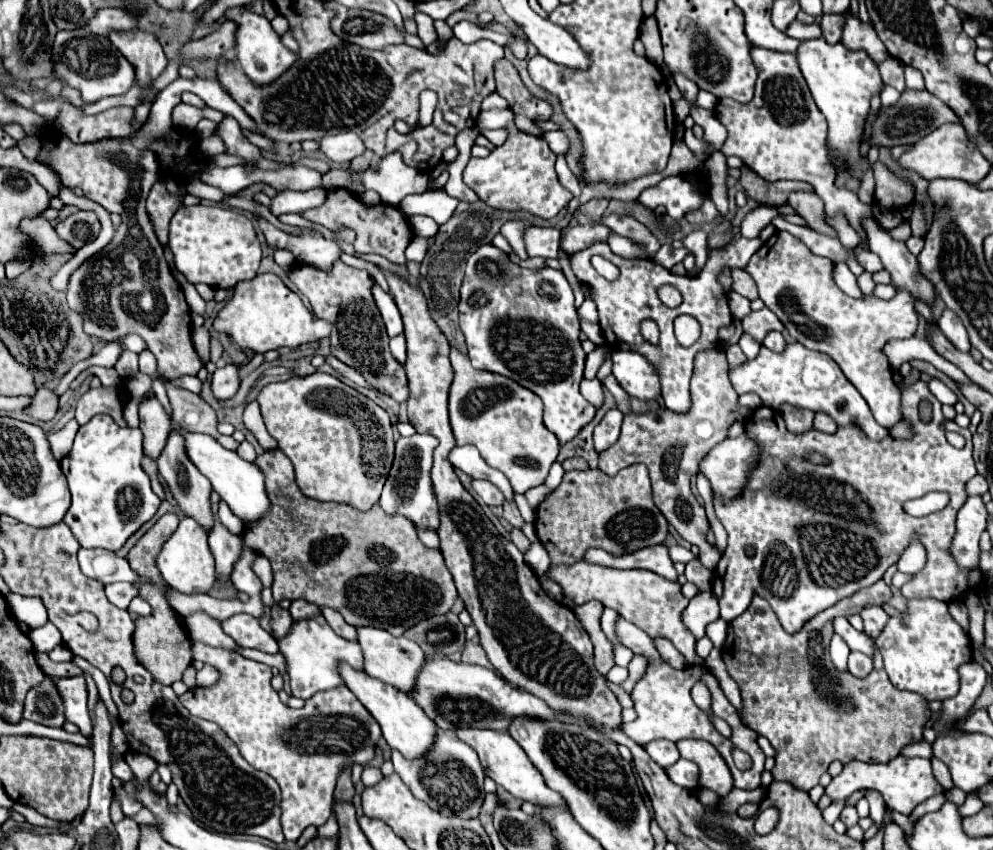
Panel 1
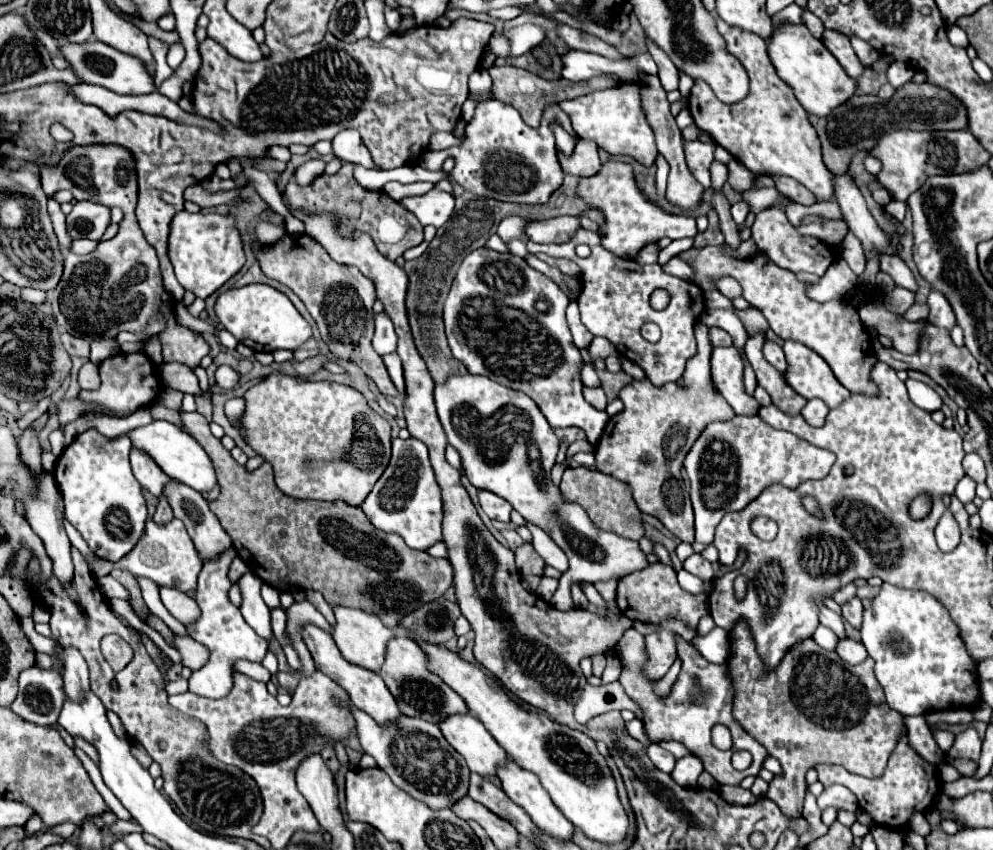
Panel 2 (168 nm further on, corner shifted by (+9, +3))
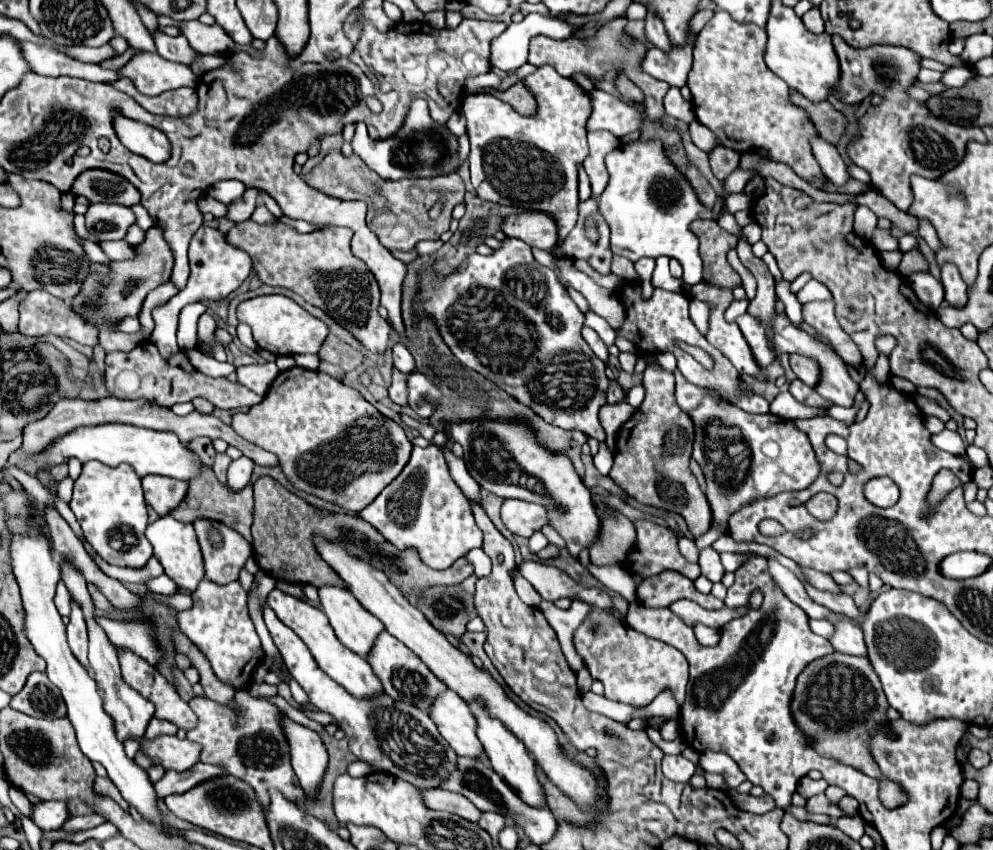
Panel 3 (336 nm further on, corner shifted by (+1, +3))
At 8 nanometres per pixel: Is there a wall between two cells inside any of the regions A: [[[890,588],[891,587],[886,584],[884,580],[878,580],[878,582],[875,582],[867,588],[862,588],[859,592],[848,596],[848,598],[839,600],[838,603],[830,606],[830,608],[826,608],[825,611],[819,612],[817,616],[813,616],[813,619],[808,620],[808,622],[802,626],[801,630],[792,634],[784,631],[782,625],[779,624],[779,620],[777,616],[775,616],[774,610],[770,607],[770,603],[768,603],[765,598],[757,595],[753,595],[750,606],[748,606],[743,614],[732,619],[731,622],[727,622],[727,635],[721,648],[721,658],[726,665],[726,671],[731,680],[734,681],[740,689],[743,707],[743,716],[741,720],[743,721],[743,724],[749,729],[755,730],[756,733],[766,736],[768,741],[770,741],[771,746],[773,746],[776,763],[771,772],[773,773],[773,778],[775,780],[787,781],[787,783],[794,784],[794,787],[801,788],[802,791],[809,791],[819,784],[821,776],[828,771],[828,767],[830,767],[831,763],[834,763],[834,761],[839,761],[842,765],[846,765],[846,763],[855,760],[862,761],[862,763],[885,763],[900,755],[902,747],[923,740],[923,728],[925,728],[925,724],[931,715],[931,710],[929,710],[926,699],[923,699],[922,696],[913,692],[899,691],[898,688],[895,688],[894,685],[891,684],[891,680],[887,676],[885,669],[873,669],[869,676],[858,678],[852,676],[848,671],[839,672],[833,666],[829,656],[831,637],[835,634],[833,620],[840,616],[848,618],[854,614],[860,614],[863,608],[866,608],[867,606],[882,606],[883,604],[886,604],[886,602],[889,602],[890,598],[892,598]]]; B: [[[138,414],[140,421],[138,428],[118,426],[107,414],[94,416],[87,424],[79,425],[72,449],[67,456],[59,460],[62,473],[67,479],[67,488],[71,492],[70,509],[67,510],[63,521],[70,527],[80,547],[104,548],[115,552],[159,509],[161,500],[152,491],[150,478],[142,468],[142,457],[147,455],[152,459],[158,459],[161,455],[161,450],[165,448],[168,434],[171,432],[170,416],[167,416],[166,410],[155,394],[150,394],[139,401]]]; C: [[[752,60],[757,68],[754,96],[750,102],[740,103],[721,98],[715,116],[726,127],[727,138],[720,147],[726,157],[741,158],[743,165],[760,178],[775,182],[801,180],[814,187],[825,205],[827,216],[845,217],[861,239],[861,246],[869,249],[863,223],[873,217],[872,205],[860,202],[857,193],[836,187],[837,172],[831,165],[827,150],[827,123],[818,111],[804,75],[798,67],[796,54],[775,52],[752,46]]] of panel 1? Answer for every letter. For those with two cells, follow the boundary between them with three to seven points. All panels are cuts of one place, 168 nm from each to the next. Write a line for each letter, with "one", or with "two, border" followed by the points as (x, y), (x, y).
A: one
B: two, border (140, 427), (142, 450), (145, 454)
C: one

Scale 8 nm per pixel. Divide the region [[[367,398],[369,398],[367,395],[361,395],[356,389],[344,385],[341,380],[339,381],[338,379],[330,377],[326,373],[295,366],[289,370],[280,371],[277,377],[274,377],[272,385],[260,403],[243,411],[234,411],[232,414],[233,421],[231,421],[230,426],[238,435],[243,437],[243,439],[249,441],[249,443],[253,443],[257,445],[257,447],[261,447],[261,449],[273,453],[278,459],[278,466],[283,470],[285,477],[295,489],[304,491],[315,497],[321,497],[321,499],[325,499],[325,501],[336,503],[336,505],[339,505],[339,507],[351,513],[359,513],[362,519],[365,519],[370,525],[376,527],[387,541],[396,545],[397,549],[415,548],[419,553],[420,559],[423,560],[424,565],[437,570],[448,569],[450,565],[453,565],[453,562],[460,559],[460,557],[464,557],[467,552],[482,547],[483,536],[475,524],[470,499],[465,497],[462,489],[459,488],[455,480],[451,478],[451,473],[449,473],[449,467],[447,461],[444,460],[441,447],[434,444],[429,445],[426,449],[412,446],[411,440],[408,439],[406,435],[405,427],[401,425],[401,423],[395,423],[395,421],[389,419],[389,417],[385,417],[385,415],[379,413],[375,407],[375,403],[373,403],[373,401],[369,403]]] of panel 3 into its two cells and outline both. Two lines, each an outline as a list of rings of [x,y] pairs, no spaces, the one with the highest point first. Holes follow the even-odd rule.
[[[295,366],[289,370],[280,371],[277,377],[274,377],[272,385],[269,387],[267,394],[263,396],[263,400],[261,400],[260,403],[243,411],[234,411],[232,414],[233,421],[231,421],[230,426],[238,435],[243,437],[243,439],[249,441],[249,443],[253,443],[257,445],[257,447],[261,447],[261,449],[273,453],[278,459],[278,466],[283,470],[285,477],[295,489],[304,491],[315,497],[321,497],[321,499],[325,499],[325,501],[336,503],[336,505],[339,505],[339,507],[351,513],[359,513],[363,511],[363,509],[366,509],[366,507],[375,500],[375,497],[377,497],[377,495],[379,495],[387,485],[390,485],[391,481],[401,473],[407,460],[410,459],[410,453],[412,451],[411,440],[408,439],[406,435],[405,427],[401,425],[401,423],[395,423],[395,421],[389,419],[389,417],[385,417],[385,415],[379,413],[375,407],[375,403],[373,403],[373,401],[369,403],[367,398],[369,398],[367,395],[361,395],[356,389],[344,385],[341,380],[339,381],[338,379],[330,377],[326,373]]]
[[[434,444],[426,449],[412,446],[410,459],[407,460],[401,473],[375,497],[366,509],[359,512],[359,516],[376,527],[387,541],[396,545],[397,549],[415,548],[424,565],[432,569],[448,569],[467,552],[482,547],[483,536],[475,524],[470,499],[465,497],[462,489],[451,478],[442,448]]]

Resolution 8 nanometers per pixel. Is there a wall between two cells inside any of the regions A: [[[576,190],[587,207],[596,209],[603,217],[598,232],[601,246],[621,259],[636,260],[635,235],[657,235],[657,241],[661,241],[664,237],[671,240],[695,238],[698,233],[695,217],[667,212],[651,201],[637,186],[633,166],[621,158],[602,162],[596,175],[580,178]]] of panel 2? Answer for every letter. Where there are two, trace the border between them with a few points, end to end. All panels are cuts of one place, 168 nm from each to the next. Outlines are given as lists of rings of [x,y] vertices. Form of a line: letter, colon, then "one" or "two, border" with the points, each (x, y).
A: one

